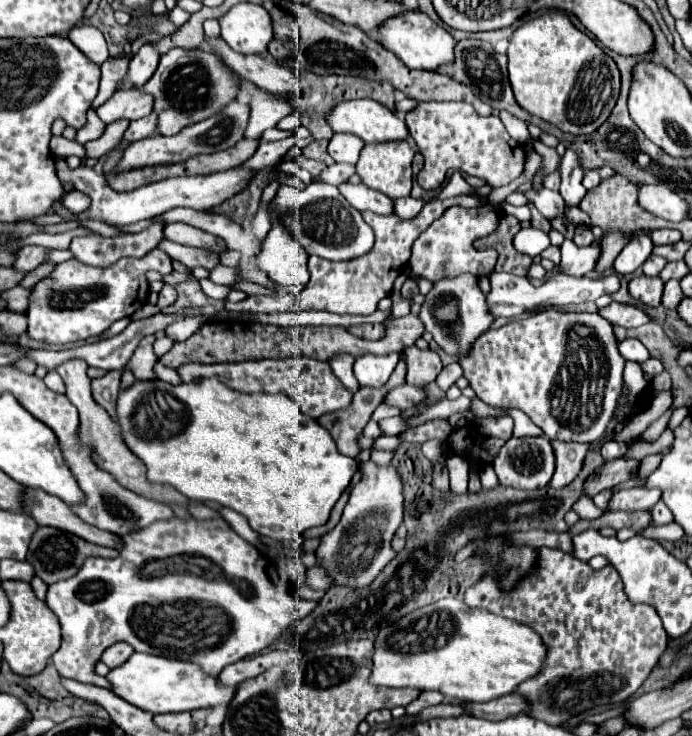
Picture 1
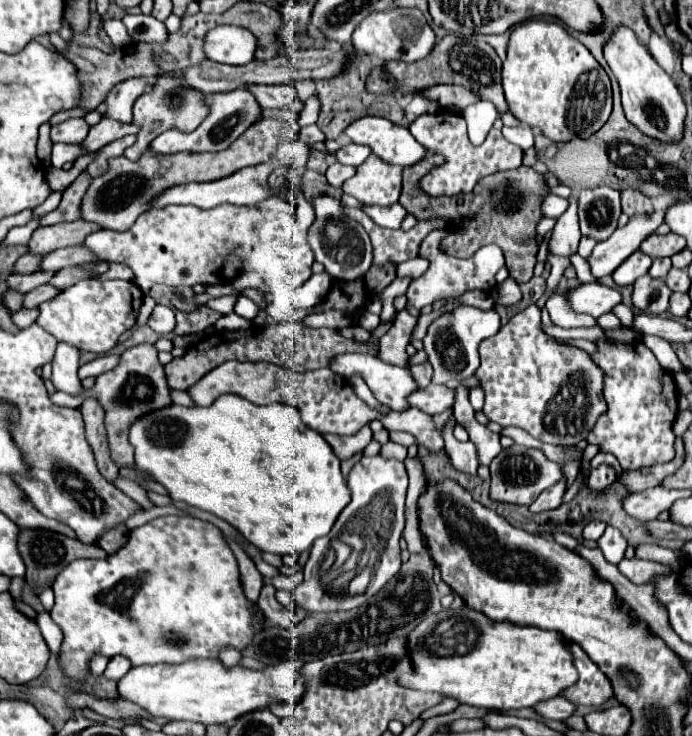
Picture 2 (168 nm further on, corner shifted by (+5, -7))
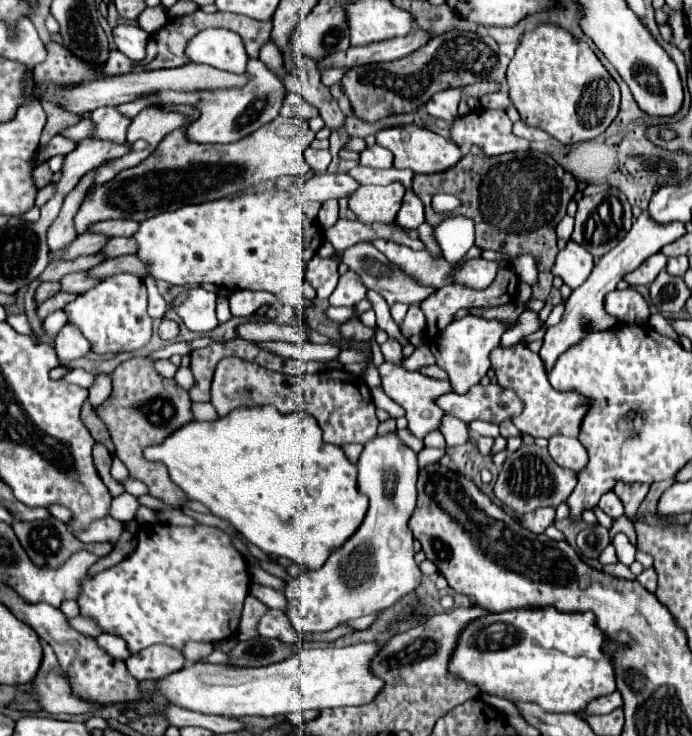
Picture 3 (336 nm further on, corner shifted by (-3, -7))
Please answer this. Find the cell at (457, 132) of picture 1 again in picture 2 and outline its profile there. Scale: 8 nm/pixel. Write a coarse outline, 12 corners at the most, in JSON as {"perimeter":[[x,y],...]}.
{"perimeter":[[453,111],[409,131],[447,157],[421,179],[429,195],[465,195],[495,171],[521,167],[523,149],[491,129],[481,145]]}

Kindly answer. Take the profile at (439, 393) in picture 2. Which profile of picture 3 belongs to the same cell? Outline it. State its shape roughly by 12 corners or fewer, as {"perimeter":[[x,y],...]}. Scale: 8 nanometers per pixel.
{"perimeter":[[475,385],[435,403],[465,423],[501,423],[521,411],[513,391]]}

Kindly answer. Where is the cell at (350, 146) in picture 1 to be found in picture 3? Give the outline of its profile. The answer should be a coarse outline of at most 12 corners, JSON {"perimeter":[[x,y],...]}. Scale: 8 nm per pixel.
{"perimeter":[[381,145],[365,147],[359,165],[389,169],[393,155]]}

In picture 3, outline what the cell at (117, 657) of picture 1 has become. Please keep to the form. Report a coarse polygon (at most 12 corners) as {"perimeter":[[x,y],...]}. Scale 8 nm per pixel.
{"perimeter":[[147,647],[125,661],[135,679],[159,679],[185,665],[173,647]]}

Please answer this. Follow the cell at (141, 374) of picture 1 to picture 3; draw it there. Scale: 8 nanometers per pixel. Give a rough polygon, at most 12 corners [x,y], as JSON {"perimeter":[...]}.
{"perimeter":[[131,357],[95,413],[149,495],[181,507],[163,463],[143,457],[193,421],[189,393]]}

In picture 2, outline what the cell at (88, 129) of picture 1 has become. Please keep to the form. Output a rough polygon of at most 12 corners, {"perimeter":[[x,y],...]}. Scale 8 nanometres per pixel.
{"perimeter":[[55,143],[51,167],[63,167],[81,153],[79,145]]}

